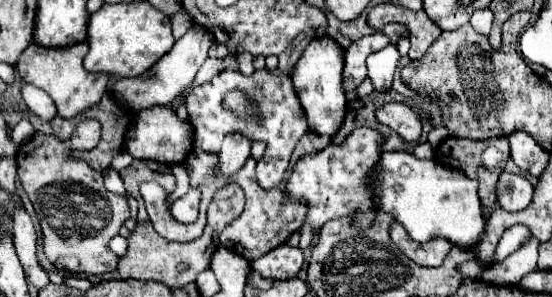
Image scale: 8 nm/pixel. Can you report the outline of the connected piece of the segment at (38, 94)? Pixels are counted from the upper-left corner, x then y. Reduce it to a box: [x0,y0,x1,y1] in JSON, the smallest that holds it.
[21,83,57,123]

